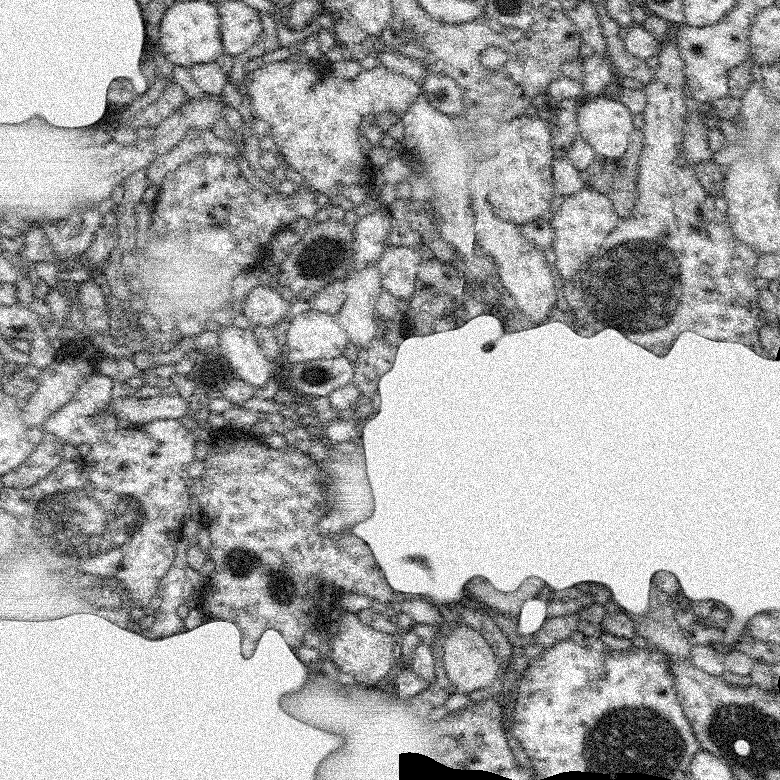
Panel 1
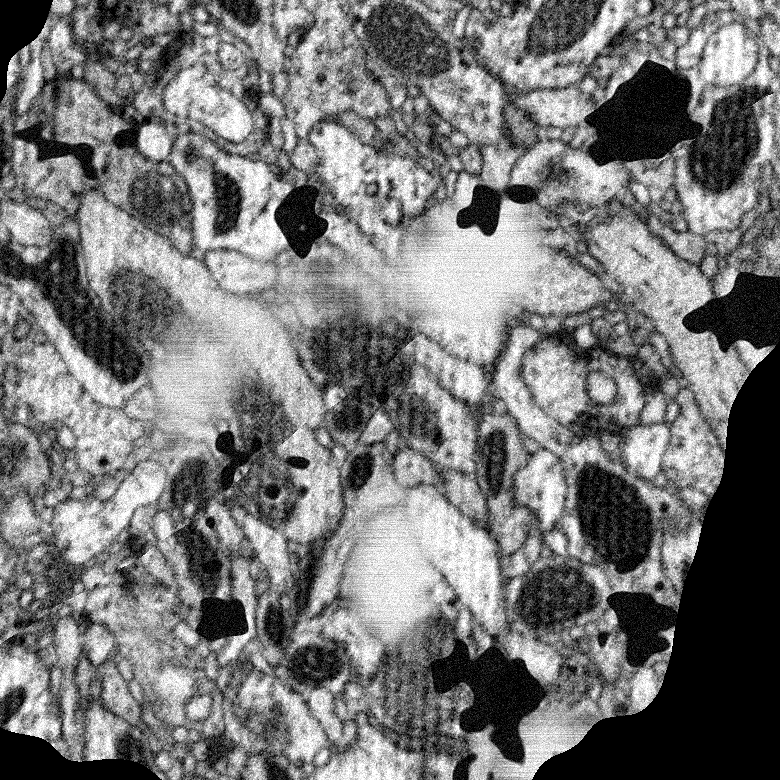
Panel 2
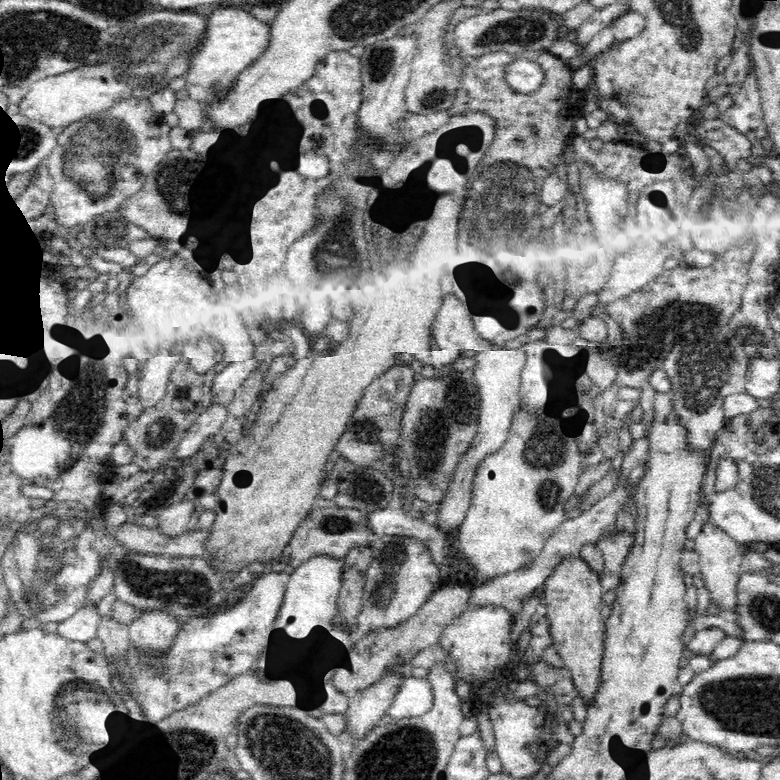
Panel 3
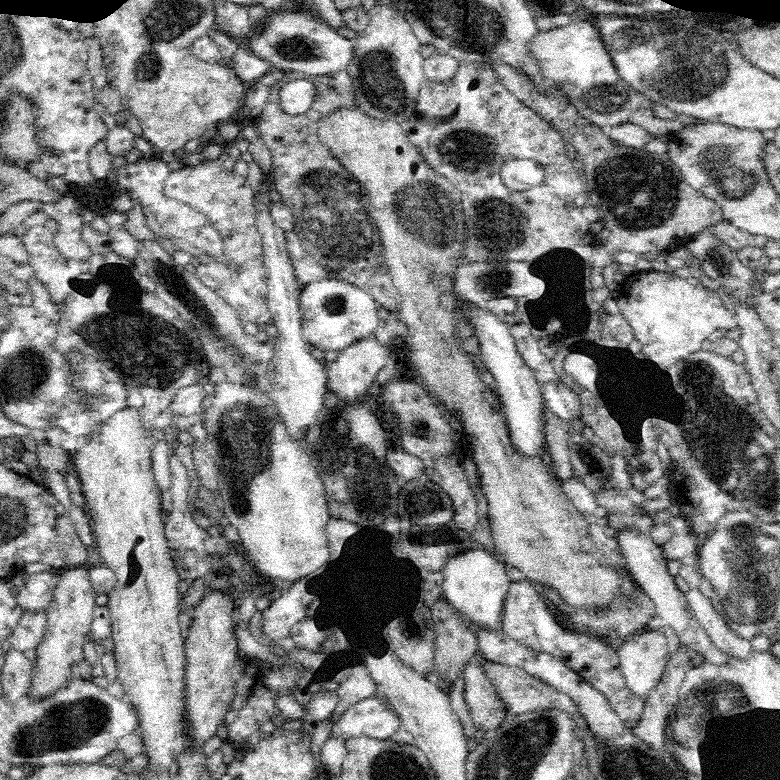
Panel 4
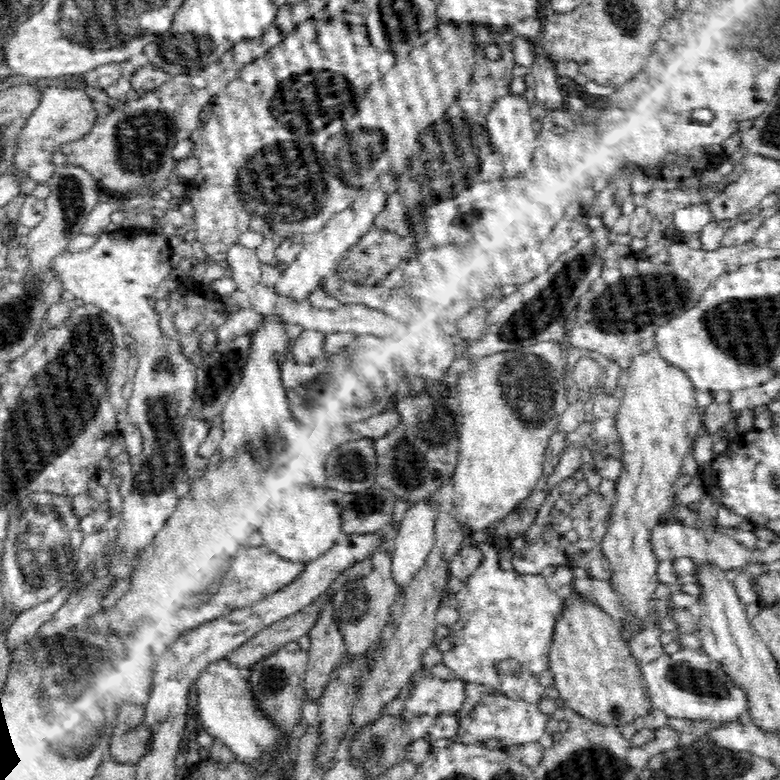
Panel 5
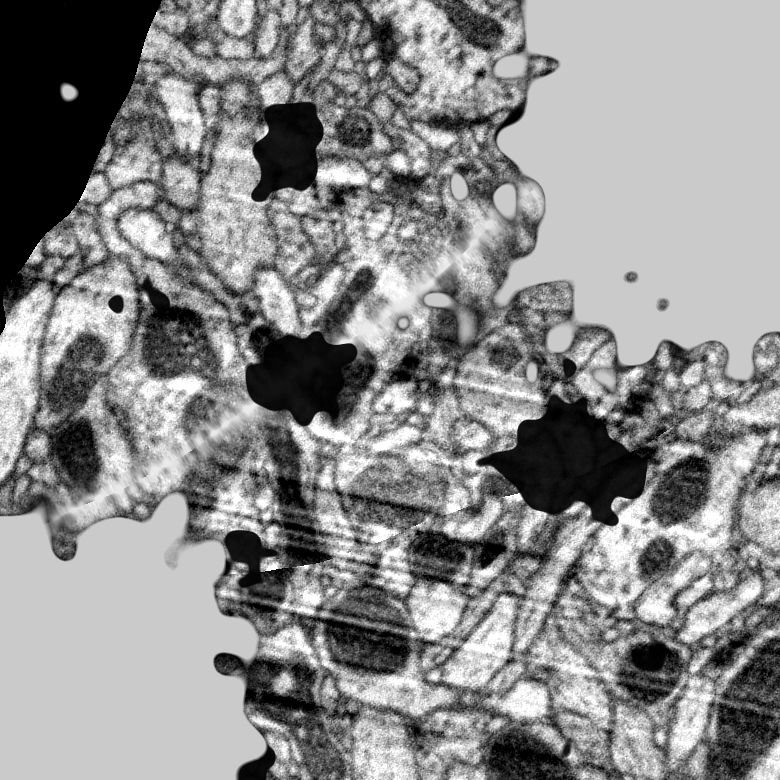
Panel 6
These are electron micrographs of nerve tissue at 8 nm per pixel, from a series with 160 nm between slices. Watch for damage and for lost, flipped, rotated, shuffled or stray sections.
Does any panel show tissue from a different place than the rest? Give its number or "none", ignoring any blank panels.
1

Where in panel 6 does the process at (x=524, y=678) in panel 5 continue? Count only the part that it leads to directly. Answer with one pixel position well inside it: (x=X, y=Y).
(x=688, y=505)

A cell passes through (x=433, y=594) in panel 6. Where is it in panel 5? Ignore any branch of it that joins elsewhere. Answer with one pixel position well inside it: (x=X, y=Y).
(x=307, y=525)

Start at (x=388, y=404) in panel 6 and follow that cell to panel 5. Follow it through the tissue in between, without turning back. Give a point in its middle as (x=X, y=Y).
(x=439, y=275)

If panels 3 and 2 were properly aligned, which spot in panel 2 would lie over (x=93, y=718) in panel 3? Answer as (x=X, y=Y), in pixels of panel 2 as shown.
(x=435, y=760)

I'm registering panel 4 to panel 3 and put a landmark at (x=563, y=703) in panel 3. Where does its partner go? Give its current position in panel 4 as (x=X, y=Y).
(x=234, y=720)

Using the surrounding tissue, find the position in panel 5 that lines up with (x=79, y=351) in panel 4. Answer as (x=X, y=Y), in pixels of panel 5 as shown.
(x=692, y=308)

